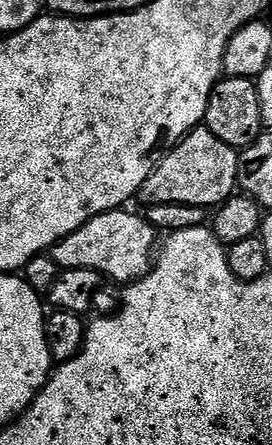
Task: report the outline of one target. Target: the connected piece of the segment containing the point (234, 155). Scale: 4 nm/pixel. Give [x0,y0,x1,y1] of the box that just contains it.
[141,127,240,207]

